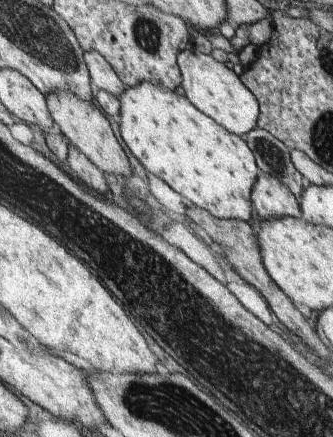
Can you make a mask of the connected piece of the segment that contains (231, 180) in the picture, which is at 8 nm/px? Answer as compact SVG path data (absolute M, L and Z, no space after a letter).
M138 83L118 99L122 139L148 172L218 219L249 222L254 217L252 187L261 172L243 137L220 127L184 95L158 83Z

